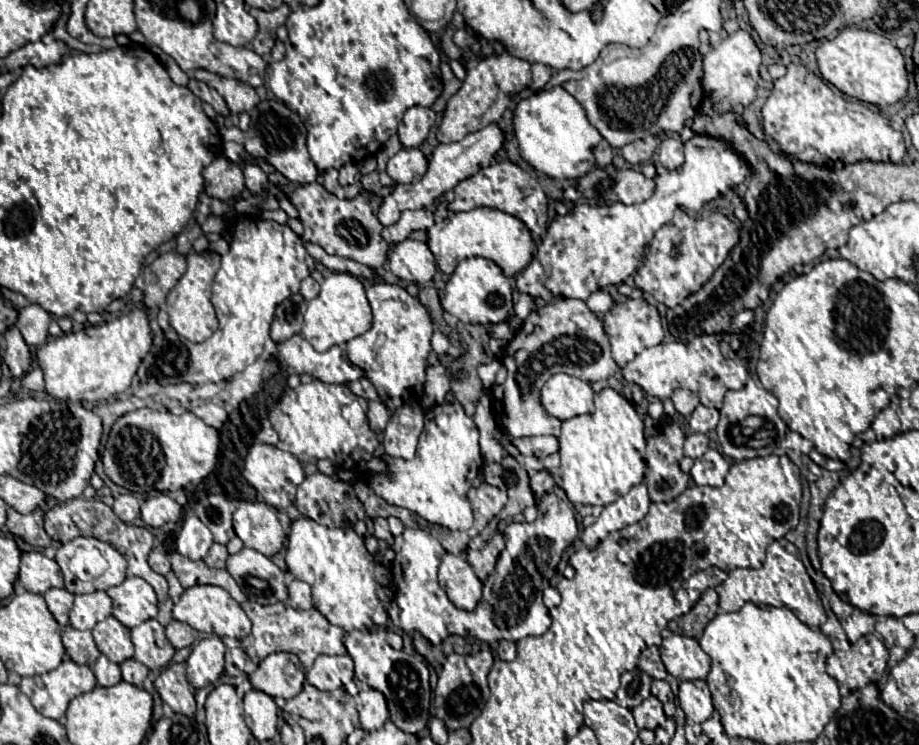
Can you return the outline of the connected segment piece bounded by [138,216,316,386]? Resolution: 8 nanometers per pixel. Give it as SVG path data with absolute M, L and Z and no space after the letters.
M242 218L234 224L234 240L212 284L212 304L220 322L218 330L204 342L196 344L178 336L172 328L162 332L152 326L152 348L138 368L140 382L158 380L160 386L188 382L204 386L208 382L224 382L242 372L260 354L270 334L276 306L300 290L300 282L310 276L316 262L306 252L298 234L286 224L260 218Z

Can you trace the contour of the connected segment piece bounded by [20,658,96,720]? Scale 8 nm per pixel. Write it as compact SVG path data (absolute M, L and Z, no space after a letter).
M70 658L42 676L22 678L20 690L30 698L34 708L48 718L60 720L72 698L90 692L96 686L94 672L88 666L80 666Z

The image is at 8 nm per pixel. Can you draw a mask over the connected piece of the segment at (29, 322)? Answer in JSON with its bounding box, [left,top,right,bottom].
[16,304,52,346]

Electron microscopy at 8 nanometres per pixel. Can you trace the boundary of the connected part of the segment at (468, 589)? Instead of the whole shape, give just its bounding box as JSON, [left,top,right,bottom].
[438,552,482,610]

